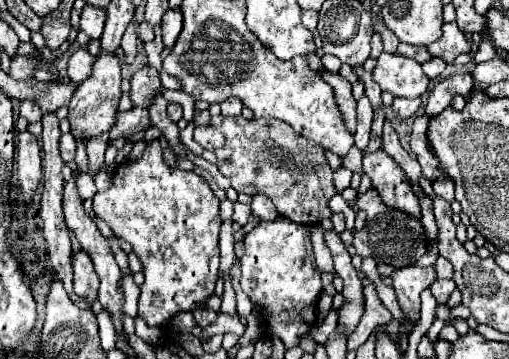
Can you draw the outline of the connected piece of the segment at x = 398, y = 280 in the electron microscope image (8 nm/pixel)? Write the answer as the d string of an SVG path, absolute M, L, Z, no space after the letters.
M408 266L392 272L392 286L396 290L398 302L404 310L404 314L412 320L412 324L418 324L420 320L420 294L422 290L430 288L430 284L436 280L434 266Z

